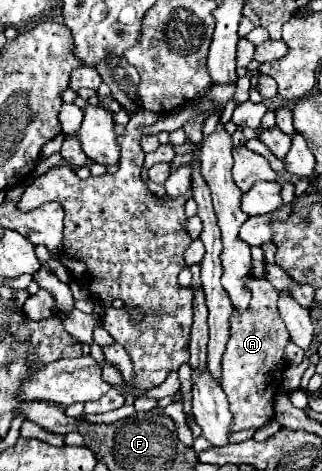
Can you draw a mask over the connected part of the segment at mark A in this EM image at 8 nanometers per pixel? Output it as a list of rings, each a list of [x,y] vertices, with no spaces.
[[[252,277],[248,281],[252,299],[246,313],[232,313],[230,317],[230,339],[222,357],[222,389],[228,397],[230,411],[234,415],[232,431],[242,431],[250,427],[262,427],[274,417],[274,381],[282,379],[284,363],[284,343],[286,329],[276,307],[278,291],[262,279]]]

